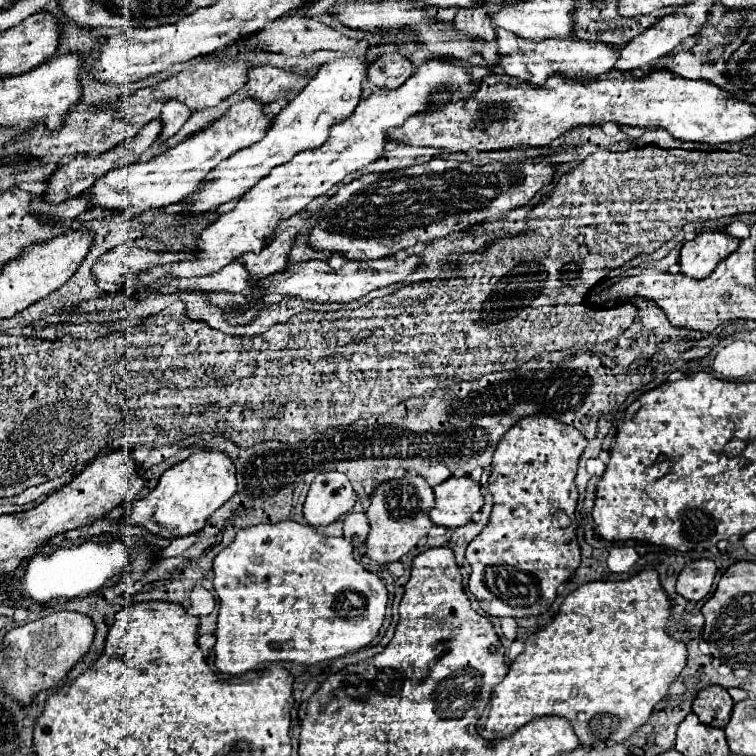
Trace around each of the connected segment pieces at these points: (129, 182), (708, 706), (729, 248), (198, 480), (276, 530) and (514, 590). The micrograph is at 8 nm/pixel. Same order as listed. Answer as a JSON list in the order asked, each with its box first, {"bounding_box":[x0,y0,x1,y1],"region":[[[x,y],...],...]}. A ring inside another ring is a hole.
[{"bounding_box":[89,97,271,213],"region":[[[247,97],[231,105],[219,119],[189,135],[179,145],[163,151],[161,155],[155,155],[151,161],[139,161],[107,173],[89,189],[91,205],[111,211],[143,213],[147,209],[159,209],[171,203],[185,201],[191,193],[195,193],[195,189],[199,189],[199,185],[207,183],[209,171],[219,165],[219,161],[231,157],[235,151],[249,147],[267,135],[271,119],[267,119],[265,107],[267,103]]]},{"bounding_box":[693,687,733,727],"region":[[[707,687],[701,689],[697,699],[693,701],[693,713],[701,723],[711,727],[727,727],[733,711],[733,699],[723,687]]]},{"bounding_box":[681,231,739,279],"region":[[[705,231],[681,247],[681,273],[693,279],[707,277],[721,259],[739,247],[739,239],[723,231]]]},{"bounding_box":[127,449,237,537],"region":[[[195,449],[195,453],[191,453],[185,461],[169,467],[147,497],[129,507],[127,521],[131,525],[143,525],[151,533],[159,533],[163,537],[183,537],[201,531],[207,517],[227,503],[235,493],[237,479],[233,461],[221,451]]]},{"bounding_box":[213,521,387,675],"region":[[[281,521],[275,525],[255,525],[249,529],[243,529],[237,533],[237,537],[233,539],[231,545],[227,545],[213,561],[213,571],[215,571],[215,591],[219,597],[219,619],[217,619],[217,643],[215,643],[215,665],[221,673],[227,675],[243,675],[251,669],[255,669],[261,663],[267,661],[293,661],[293,663],[305,663],[305,665],[313,665],[313,663],[321,663],[327,659],[335,659],[335,657],[343,657],[347,653],[359,651],[361,647],[367,647],[379,633],[381,625],[383,625],[383,617],[385,617],[385,607],[387,607],[387,589],[383,585],[383,581],[363,569],[355,557],[353,557],[353,545],[349,539],[343,537],[327,537],[321,535],[319,531],[315,531],[309,525],[299,525],[295,521]]]},{"bounding_box":[467,415,587,617],"region":[[[529,415],[529,417],[523,417],[519,423],[515,423],[503,437],[501,441],[497,443],[497,449],[495,449],[495,455],[493,455],[493,469],[491,469],[491,477],[489,477],[489,491],[493,495],[493,511],[491,511],[491,519],[487,523],[487,527],[467,545],[467,561],[471,565],[471,577],[469,577],[469,591],[477,597],[481,609],[487,613],[487,615],[493,615],[493,617],[533,617],[533,615],[541,615],[545,613],[551,603],[555,601],[555,595],[557,595],[557,589],[561,583],[565,583],[573,573],[575,569],[581,565],[581,555],[579,555],[578,540],[575,539],[577,520],[575,517],[575,511],[577,508],[577,485],[575,485],[575,473],[577,473],[577,461],[583,453],[583,449],[587,447],[587,437],[577,431],[575,427],[571,425],[565,425],[549,415]],[[565,513],[569,517],[569,525],[567,527],[561,527],[557,517]]]}]

